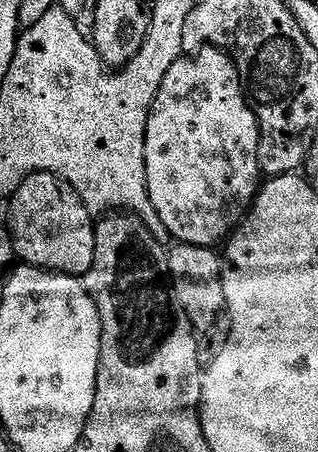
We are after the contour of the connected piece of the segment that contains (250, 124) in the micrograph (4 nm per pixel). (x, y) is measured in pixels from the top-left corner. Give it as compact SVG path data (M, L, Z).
M214 47L200 49L180 57L173 67L169 67L169 75L165 75L149 115L145 171L149 198L161 223L176 242L215 247L247 216L251 202L261 188L259 121L255 118L247 90L243 88L238 67L223 50Z

